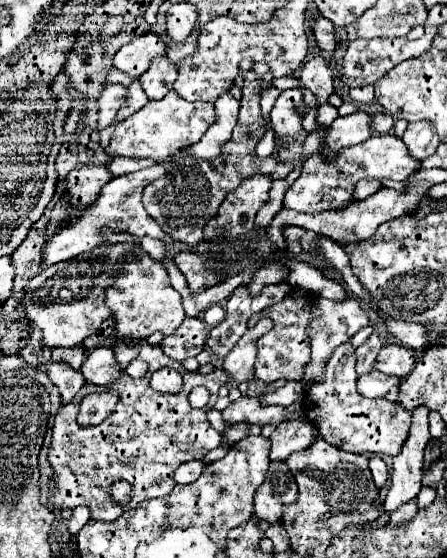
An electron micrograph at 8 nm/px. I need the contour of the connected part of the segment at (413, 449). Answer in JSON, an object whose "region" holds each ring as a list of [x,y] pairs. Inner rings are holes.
{"region":[[[415,408],[409,438],[399,456],[393,458],[393,472],[391,472],[391,488],[385,498],[385,514],[375,520],[377,526],[389,522],[389,514],[399,508],[409,498],[417,496],[421,490],[423,480],[423,452],[427,442],[431,440],[429,422],[427,422],[427,408]]]}

